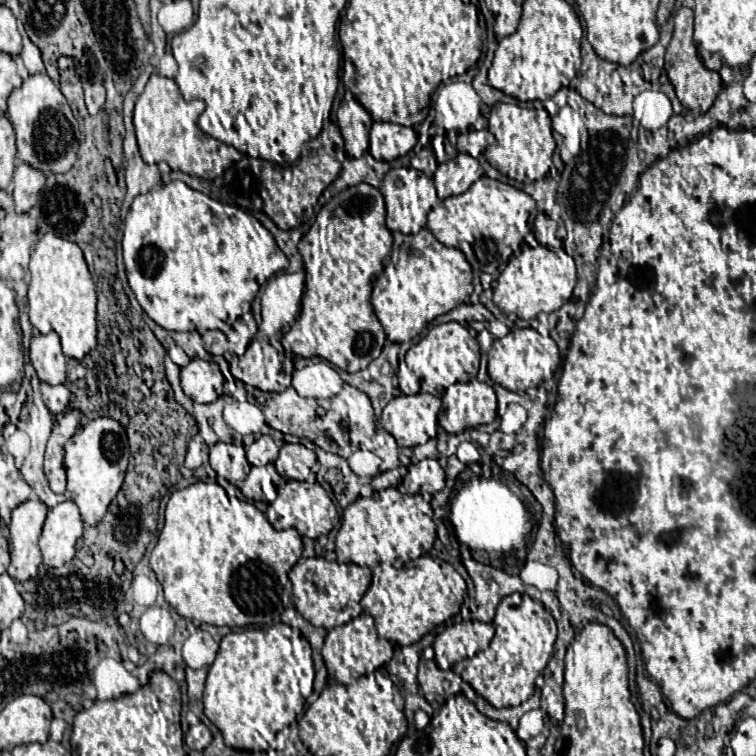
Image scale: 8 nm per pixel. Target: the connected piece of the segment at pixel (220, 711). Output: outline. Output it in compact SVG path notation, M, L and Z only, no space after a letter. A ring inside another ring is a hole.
M282 622L269 628L230 632L222 638L218 656L206 678L204 714L222 732L226 746L244 752L264 752L270 748L270 742L274 742L274 736L288 728L290 722L297 722L298 712L304 709L304 698L313 693L315 670L312 658L312 648L306 638L299 630Z

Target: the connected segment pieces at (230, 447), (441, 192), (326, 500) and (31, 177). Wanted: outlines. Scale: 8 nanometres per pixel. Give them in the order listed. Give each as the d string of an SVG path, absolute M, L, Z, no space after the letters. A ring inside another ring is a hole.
M219 442L209 450L209 463L215 470L217 483L224 489L227 483L238 485L250 471L243 446Z
M458 154L454 160L438 164L432 180L438 190L438 198L444 200L448 196L466 192L482 174L484 170L476 158L472 158L470 154Z
M288 480L278 489L277 498L268 506L266 514L268 521L276 530L295 528L302 536L308 536L312 540L326 536L338 520L338 512L332 498L318 482L310 484L296 480Z
M20 162L16 166L14 188L12 188L16 214L28 212L36 204L42 188L44 188L44 182L46 182L46 176L40 170L34 170L32 166L28 166L24 162Z

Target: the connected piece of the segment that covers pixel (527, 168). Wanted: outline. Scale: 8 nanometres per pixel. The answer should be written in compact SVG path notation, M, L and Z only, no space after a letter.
M496 102L490 109L487 129L496 136L496 142L486 148L486 160L502 174L522 184L544 178L552 164L556 142L552 138L550 116L544 108L522 108L518 104Z

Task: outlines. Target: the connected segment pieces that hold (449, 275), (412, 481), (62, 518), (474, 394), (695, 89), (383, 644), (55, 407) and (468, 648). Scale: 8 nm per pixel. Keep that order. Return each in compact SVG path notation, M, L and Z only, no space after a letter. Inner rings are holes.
M422 228L418 234L400 234L394 232L394 246L390 264L384 268L384 274L376 280L374 292L372 292L372 308L388 336L390 342L408 342L414 336L418 336L428 322L432 322L436 316L450 312L462 302L468 302L468 296L472 294L472 268L464 254L456 248L448 248L442 242L434 238L434 234L428 228Z
M426 458L408 467L407 476L402 484L408 494L429 493L433 495L446 485L445 470L437 459Z
M72 500L48 510L38 546L46 566L62 566L74 558L76 550L82 546L82 520Z
M476 378L466 384L452 384L442 396L438 424L448 434L458 434L466 428L490 424L496 418L494 390Z
M680 8L674 16L674 34L666 50L666 72L676 90L680 104L686 110L694 110L696 114L706 114L712 108L718 92L722 90L722 80L718 72L708 70L698 58L696 44L692 40L692 10L690 8Z
M360 614L358 618L350 620L348 624L336 626L328 632L324 648L322 648L322 658L324 658L324 664L328 668L330 682L352 684L360 676L366 676L370 672L374 672L376 668L388 664L392 660L392 644L378 636L372 616Z
M46 382L40 384L40 392L42 392L42 400L44 404L48 406L48 410L54 414L54 416L60 416L68 410L68 404L70 404L70 390L60 384L60 386L48 386Z
M463 621L447 627L433 643L434 660L442 670L448 670L466 657L473 657L490 645L495 635L491 623Z

